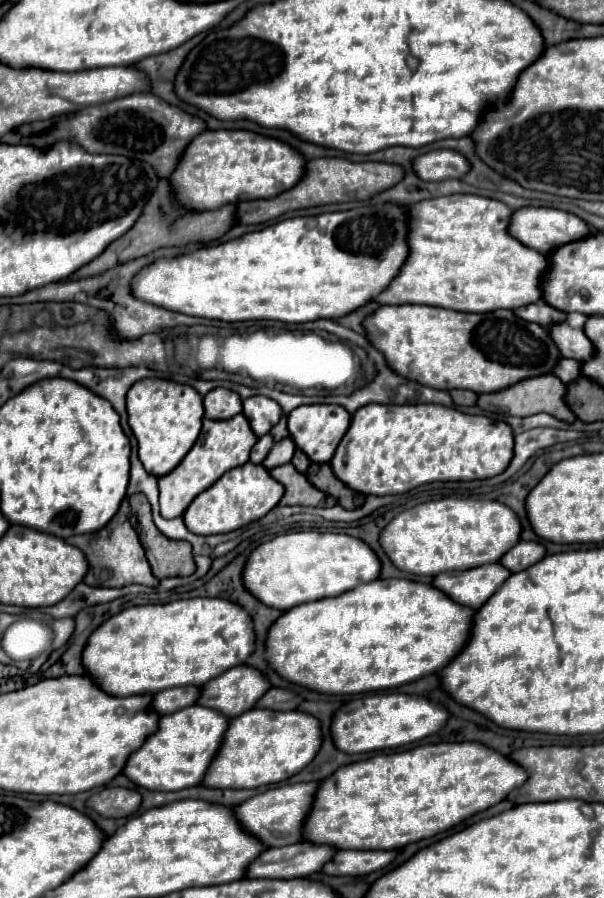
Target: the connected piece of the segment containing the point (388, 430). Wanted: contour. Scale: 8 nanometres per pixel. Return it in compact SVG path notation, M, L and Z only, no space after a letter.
M423 403L423 405L365 405L353 419L341 439L331 467L333 473L351 489L371 495L395 495L411 491L433 481L473 481L489 479L503 473L513 457L513 431L503 421L493 421L483 415L467 415L457 409Z

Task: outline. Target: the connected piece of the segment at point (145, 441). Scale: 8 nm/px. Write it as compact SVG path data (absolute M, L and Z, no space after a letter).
M141 379L127 393L129 425L139 441L139 459L149 473L163 477L193 447L203 419L203 397L191 387L169 379Z

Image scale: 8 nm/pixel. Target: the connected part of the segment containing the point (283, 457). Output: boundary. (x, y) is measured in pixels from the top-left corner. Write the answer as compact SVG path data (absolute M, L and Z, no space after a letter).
M291 437L281 439L281 441L277 441L277 443L273 445L273 449L269 451L269 455L265 457L263 467L265 467L267 471L271 471L271 469L275 469L275 467L279 467L279 465L285 465L285 463L291 461L293 453L295 453L295 443L293 443L293 439L291 439Z

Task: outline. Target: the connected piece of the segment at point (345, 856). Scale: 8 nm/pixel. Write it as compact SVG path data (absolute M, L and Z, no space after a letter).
M337 851L331 861L323 865L325 875L365 875L383 869L395 859L397 851Z

